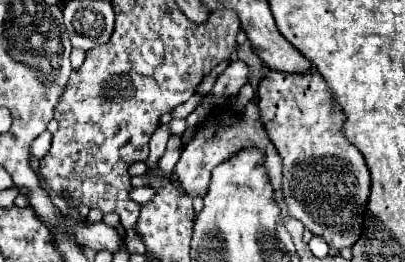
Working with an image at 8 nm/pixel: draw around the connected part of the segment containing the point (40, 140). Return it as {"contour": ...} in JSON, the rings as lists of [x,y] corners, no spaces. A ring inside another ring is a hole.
{"contour":[[[43,132],[43,136],[35,138],[35,144],[31,144],[31,154],[35,158],[43,158],[49,152],[51,146],[51,132]]]}

